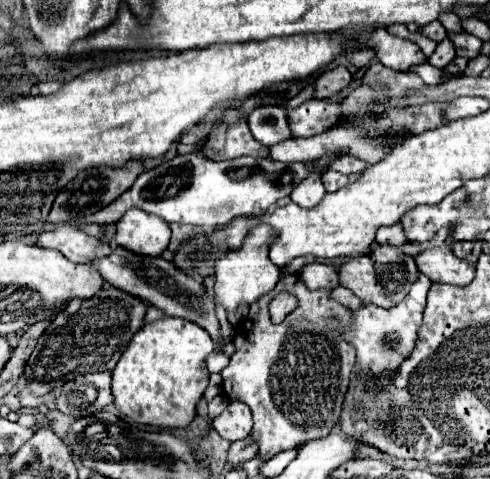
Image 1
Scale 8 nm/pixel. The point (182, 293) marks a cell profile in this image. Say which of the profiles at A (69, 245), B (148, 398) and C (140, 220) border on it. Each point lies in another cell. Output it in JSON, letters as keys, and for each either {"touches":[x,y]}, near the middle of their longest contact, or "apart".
{"A":{"touches":[106,255]},"B":{"touches":[193,323]},"C":{"touches":[136,253]}}

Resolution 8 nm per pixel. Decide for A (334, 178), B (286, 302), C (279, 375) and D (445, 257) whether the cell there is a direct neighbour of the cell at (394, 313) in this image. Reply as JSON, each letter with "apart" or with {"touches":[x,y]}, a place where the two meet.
{"A":"apart","B":"apart","C":{"touches":[349,341]},"D":{"touches":[427,277]}}

